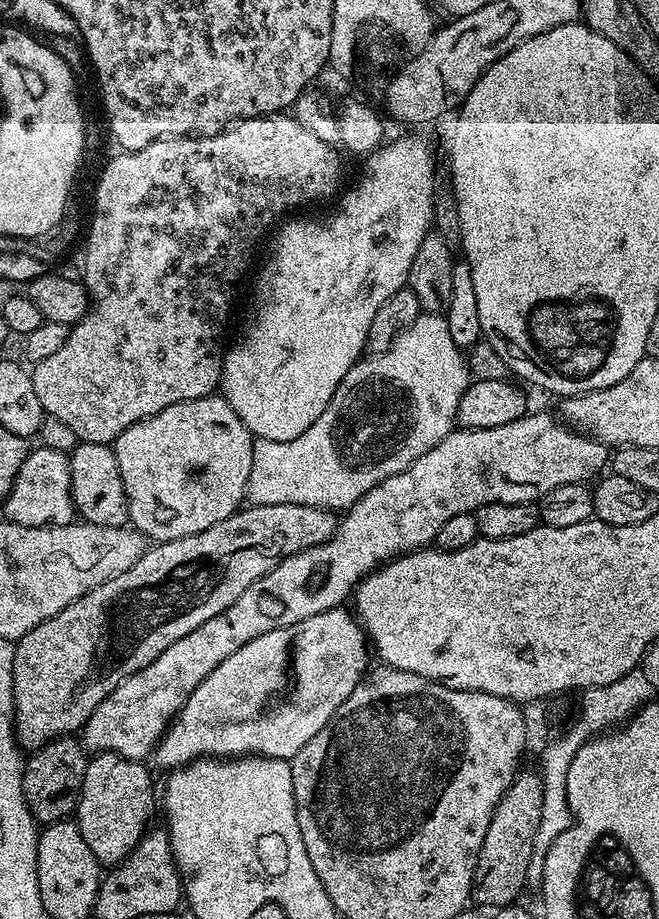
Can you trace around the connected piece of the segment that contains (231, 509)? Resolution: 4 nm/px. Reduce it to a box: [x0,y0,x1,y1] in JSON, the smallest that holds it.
[114,394,254,542]

